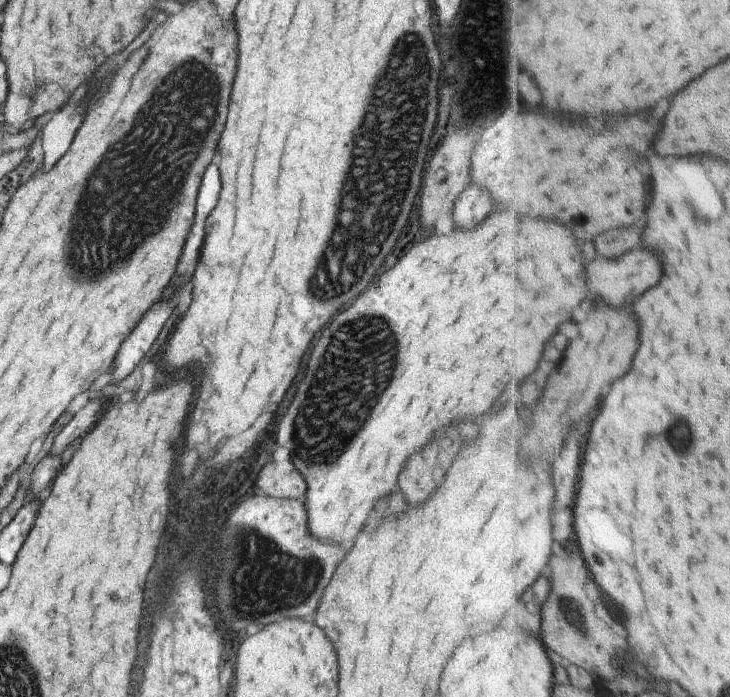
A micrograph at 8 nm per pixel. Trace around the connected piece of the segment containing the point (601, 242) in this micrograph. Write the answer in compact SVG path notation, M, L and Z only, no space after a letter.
M639 228L610 229L596 236L593 245L603 257L616 258L627 250L638 249L641 245L640 236Z

